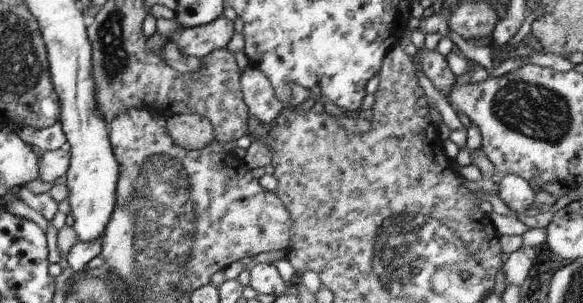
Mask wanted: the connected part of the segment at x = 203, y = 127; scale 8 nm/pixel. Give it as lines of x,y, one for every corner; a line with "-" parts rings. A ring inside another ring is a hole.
199,114
167,115
166,130
173,141
186,150
200,150
215,139
212,123

